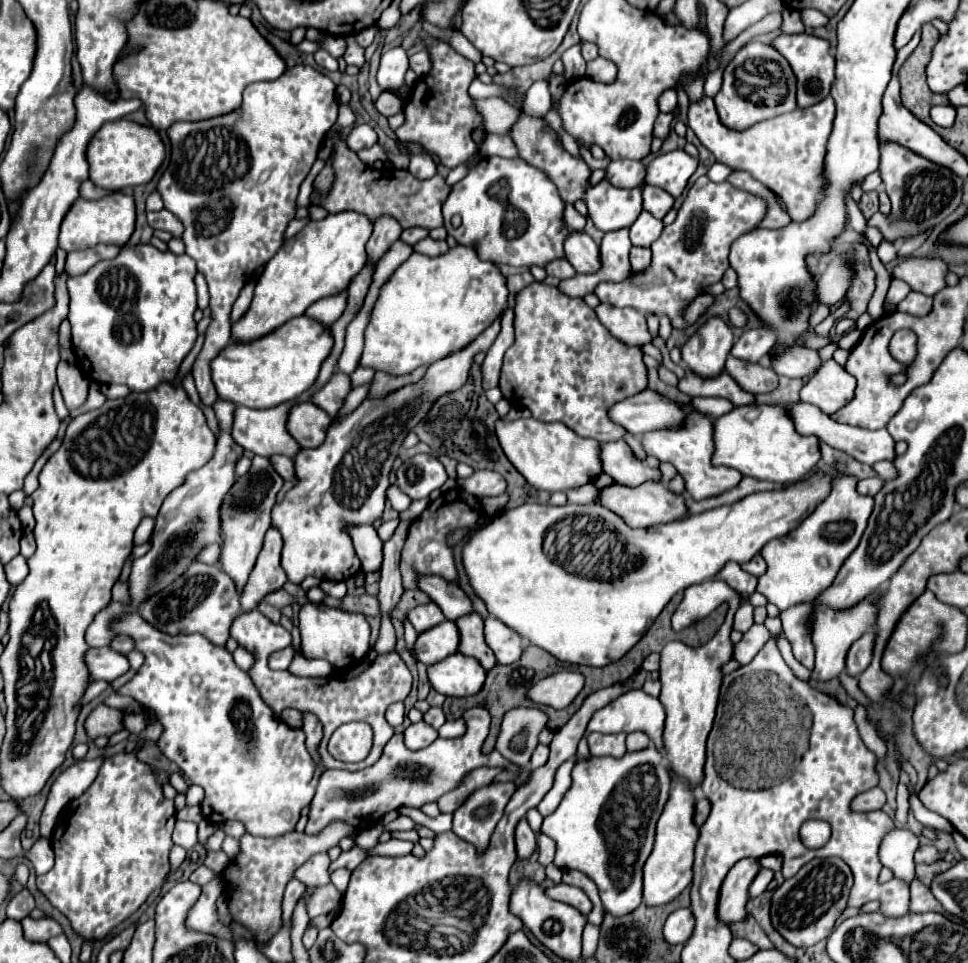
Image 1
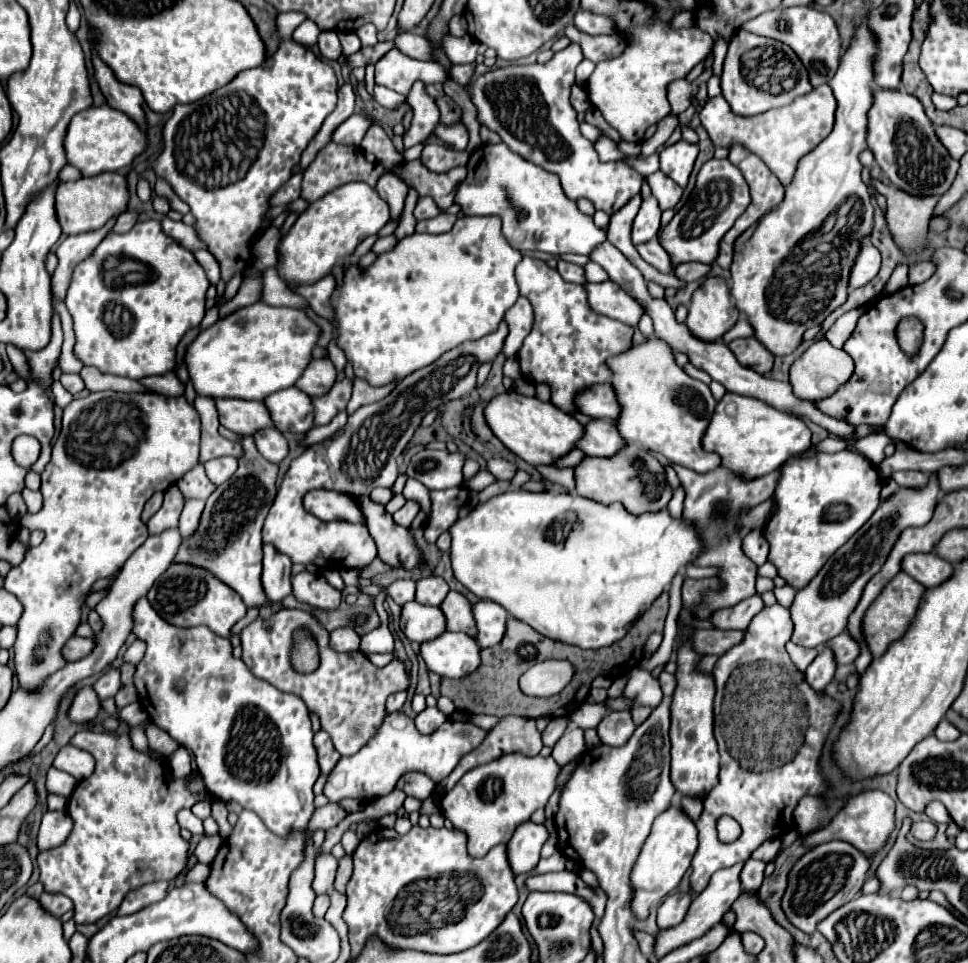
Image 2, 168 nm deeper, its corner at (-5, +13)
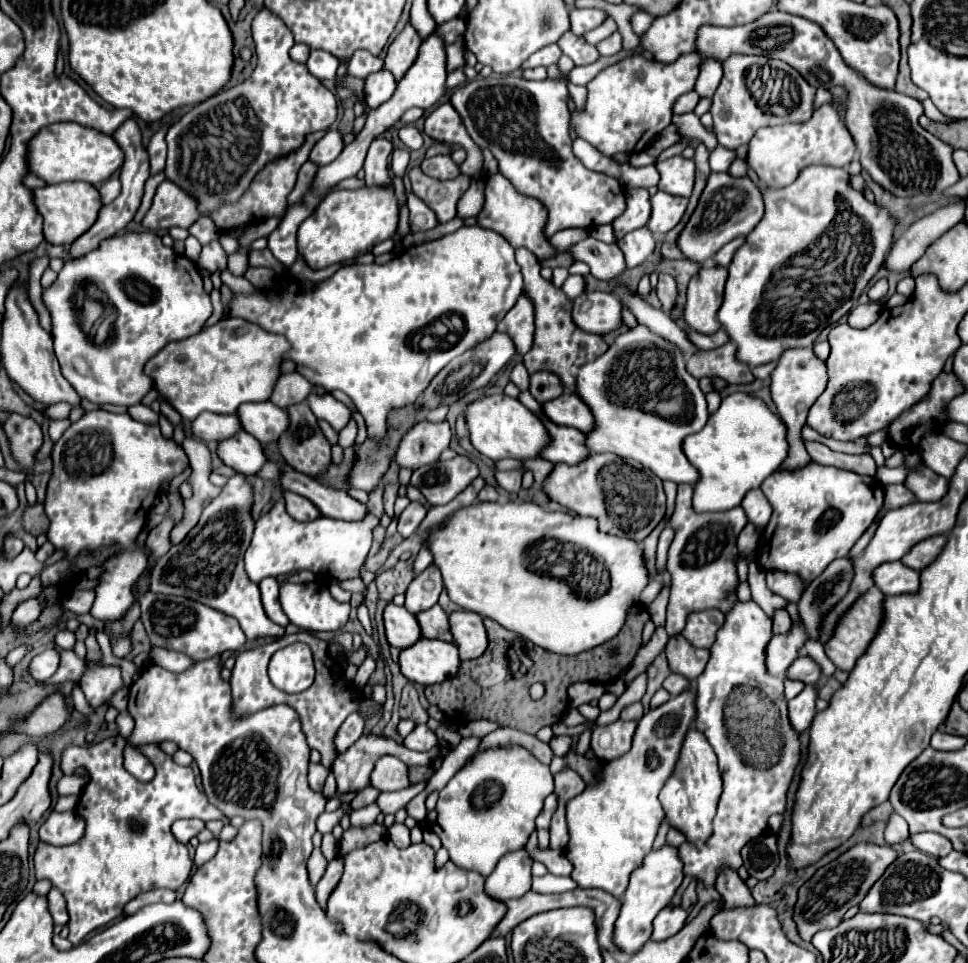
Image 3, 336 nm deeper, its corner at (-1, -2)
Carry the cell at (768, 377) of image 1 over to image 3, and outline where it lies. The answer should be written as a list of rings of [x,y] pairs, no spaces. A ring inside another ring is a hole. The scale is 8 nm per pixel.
[[[726,342],[720,348],[714,348],[710,352],[694,352],[686,360],[688,372],[694,378],[720,378],[728,384],[748,384],[754,382],[754,376],[750,368],[736,360],[736,346],[734,342]]]

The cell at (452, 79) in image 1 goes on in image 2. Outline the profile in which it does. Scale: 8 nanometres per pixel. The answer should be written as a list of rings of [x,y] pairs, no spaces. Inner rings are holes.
[[[456,121],[452,125],[444,125],[444,123],[438,123],[436,129],[434,129],[434,135],[450,145],[452,149],[458,149],[458,151],[464,151],[466,145],[468,145],[468,129],[462,121]]]

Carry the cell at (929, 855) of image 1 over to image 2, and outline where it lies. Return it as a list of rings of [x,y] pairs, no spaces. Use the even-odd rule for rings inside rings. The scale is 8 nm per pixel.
[[[918,821],[918,823],[912,823],[910,833],[912,833],[918,841],[932,841],[934,835],[936,835],[936,825],[930,823],[930,821]]]

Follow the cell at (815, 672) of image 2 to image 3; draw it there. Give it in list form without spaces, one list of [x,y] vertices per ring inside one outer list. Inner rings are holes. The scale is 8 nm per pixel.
[[[806,686],[796,698],[792,698],[788,702],[788,716],[790,716],[792,728],[798,734],[802,734],[810,726],[810,722],[816,714],[816,704],[814,702],[816,702],[816,690],[812,686]]]

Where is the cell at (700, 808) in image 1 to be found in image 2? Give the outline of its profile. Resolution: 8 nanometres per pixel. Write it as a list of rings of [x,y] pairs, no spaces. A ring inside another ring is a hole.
[[[682,797],[680,799],[680,807],[684,809],[684,813],[688,813],[688,817],[692,817],[694,821],[700,817],[702,813],[702,801],[694,801],[692,797]]]

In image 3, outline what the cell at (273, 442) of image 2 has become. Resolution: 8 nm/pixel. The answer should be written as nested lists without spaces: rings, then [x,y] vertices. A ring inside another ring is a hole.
[[[238,432],[238,436],[230,436],[230,440],[218,442],[216,454],[226,466],[246,476],[256,474],[266,462],[262,444],[248,432]]]

